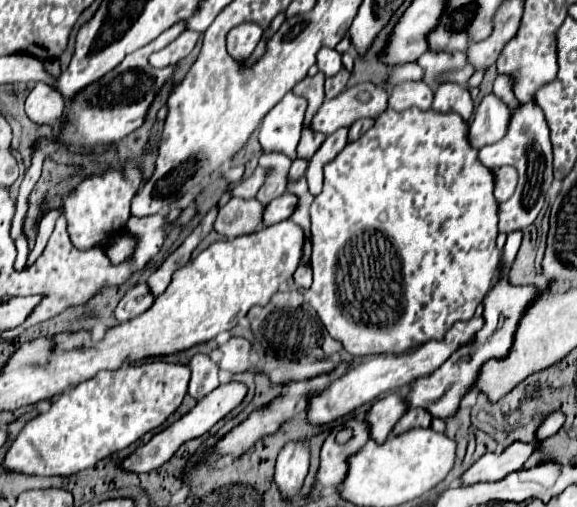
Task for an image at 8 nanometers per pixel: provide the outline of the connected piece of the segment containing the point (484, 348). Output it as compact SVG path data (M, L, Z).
M521 232L507 234L507 244L505 244L505 248L501 252L499 280L493 284L491 292L483 300L483 308L485 308L483 320L485 320L485 326L477 332L475 342L469 344L469 346L459 348L459 352L455 352L431 376L417 378L415 382L411 382L409 392L403 396L407 408L425 408L425 410L429 410L429 414L433 414L437 418L451 416L457 410L461 398L469 392L471 384L475 382L483 362L487 362L489 358L503 358L503 356L507 356L507 352L509 352L509 348L513 344L513 334L515 334L515 328L519 324L519 316L523 316L523 308L527 306L527 302L531 302L537 296L537 286L513 286L507 280L507 272L509 272L515 256L517 256L519 244L521 244Z

